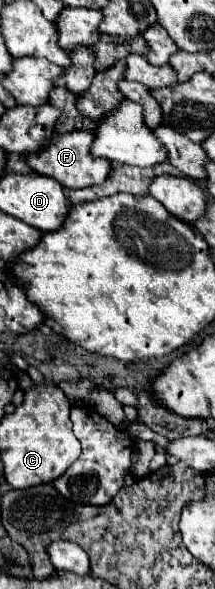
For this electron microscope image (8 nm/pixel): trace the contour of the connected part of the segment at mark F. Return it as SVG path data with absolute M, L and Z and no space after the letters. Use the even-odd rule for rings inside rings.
M75 129L69 133L53 133L53 139L45 145L45 151L37 151L37 155L27 155L27 165L41 175L53 177L67 189L83 189L83 187L93 187L99 185L107 179L109 175L109 161L93 157L89 153L89 145L93 143L93 133Z

